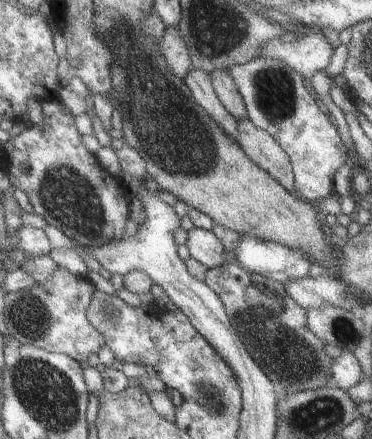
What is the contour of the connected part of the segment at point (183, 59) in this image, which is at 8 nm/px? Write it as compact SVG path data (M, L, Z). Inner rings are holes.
M177 26L174 28L165 28L158 41L160 44L160 56L164 56L166 68L170 68L170 72L176 74L176 78L184 78L190 68L190 52L178 32Z

